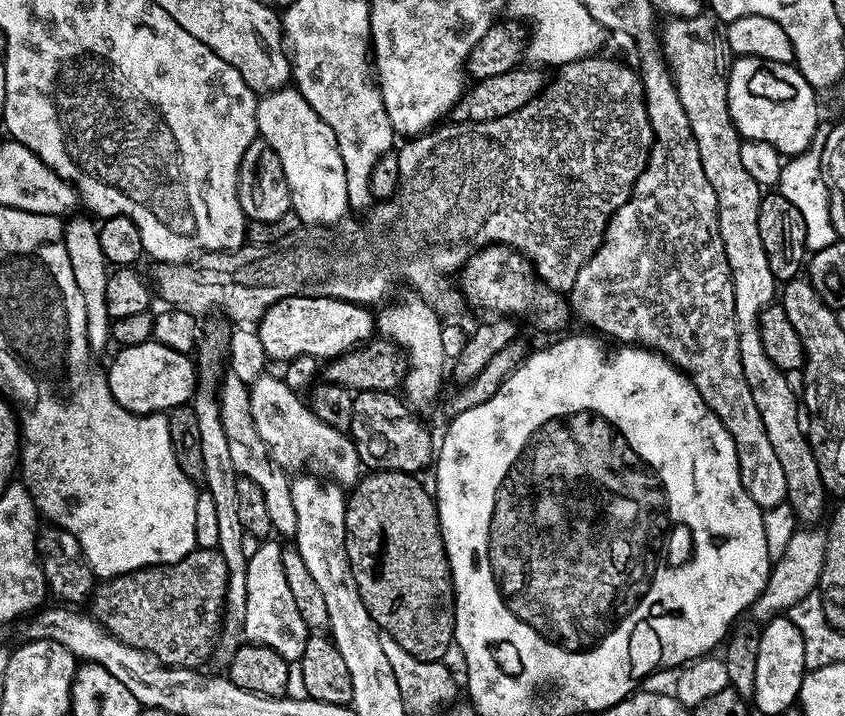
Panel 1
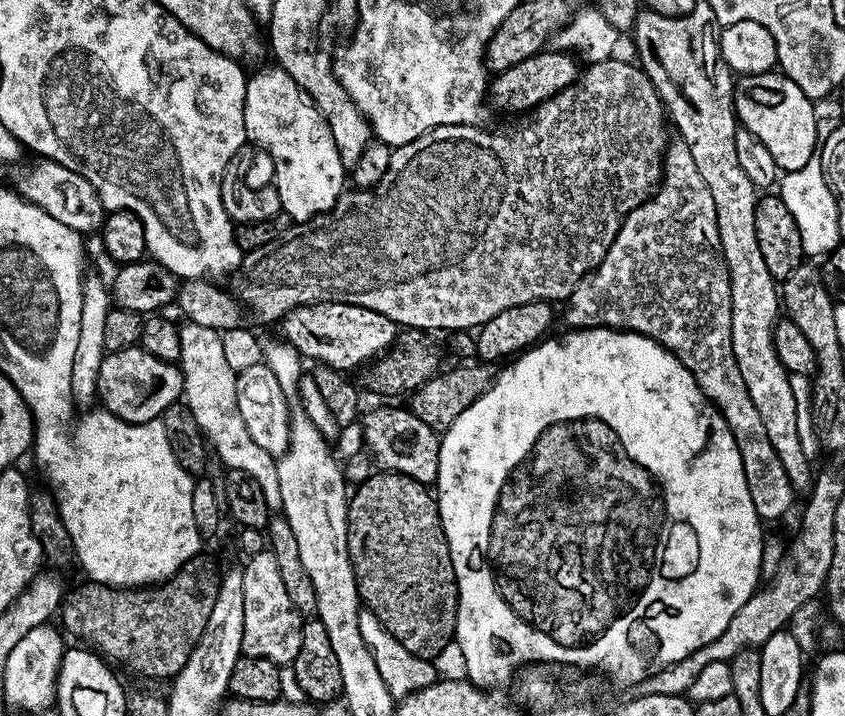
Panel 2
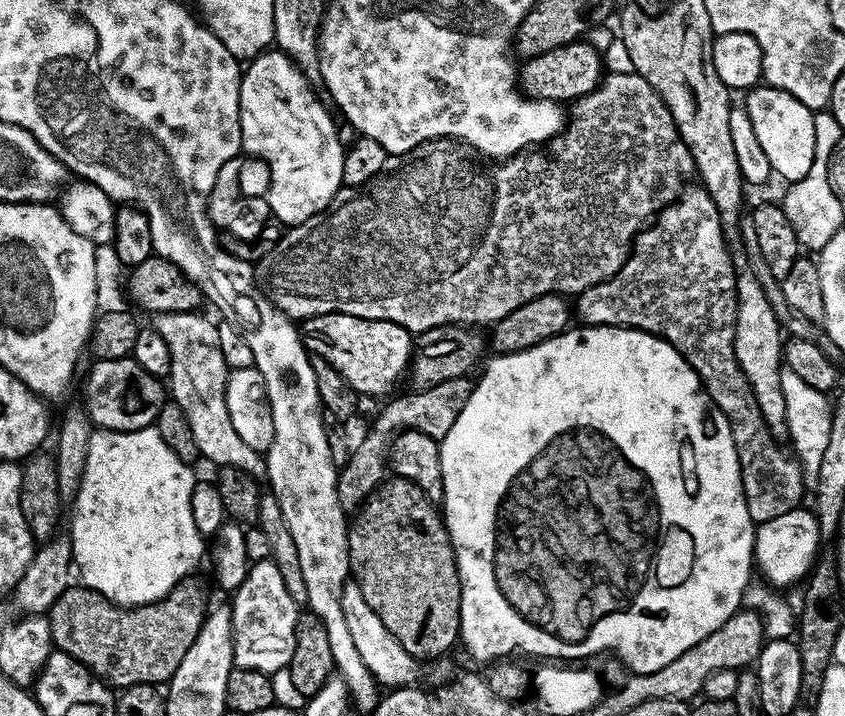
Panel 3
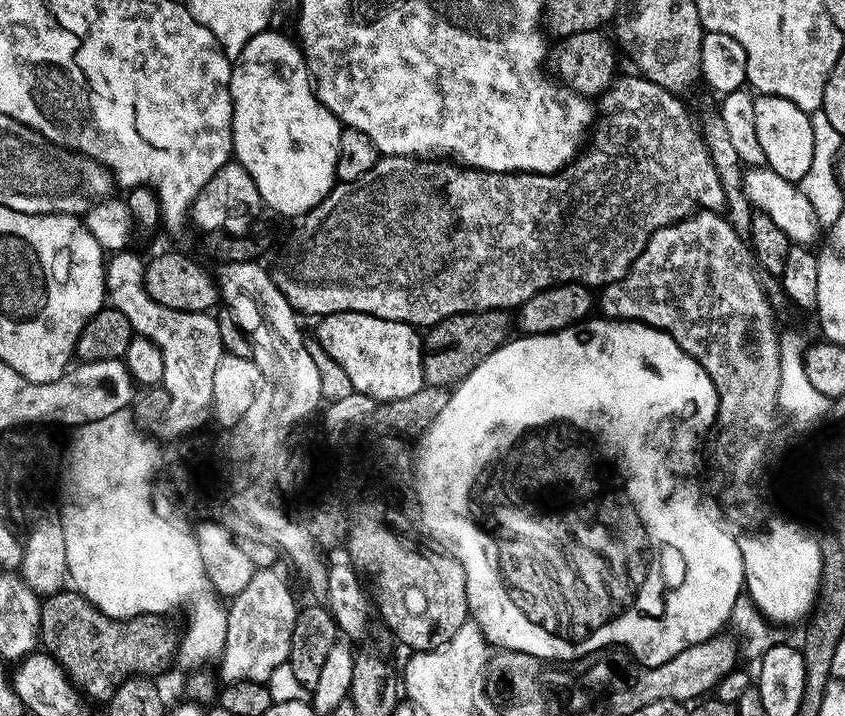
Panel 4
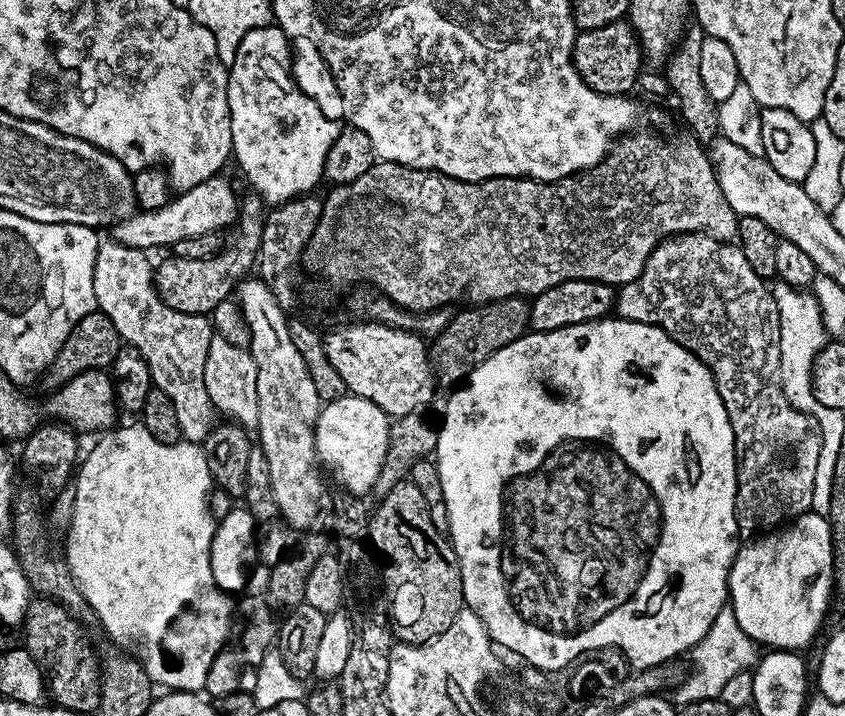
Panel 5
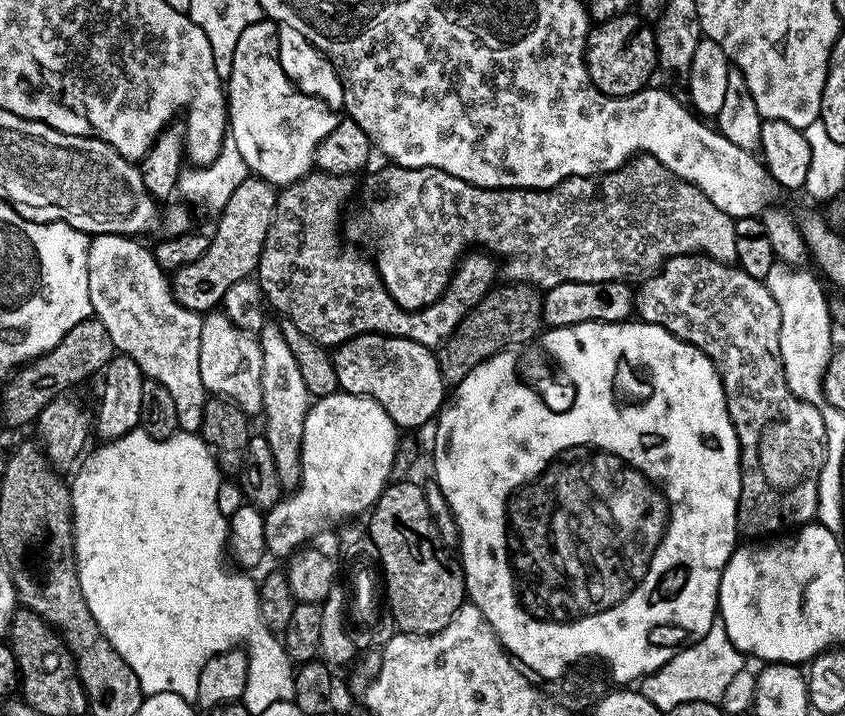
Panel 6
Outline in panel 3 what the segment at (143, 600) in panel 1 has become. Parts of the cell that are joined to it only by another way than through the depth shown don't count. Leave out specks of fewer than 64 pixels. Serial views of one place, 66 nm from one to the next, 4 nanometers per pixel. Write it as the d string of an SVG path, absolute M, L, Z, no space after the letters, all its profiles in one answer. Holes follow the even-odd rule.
M185 578L179 584L172 585L170 594L166 594L162 599L156 600L152 604L140 604L136 608L125 608L118 604L113 604L102 594L98 594L94 590L90 590L87 586L70 586L58 598L58 602L54 602L54 606L49 608L46 615L48 617L48 625L50 626L50 634L52 635L52 643L59 651L65 652L77 660L79 664L85 664L92 675L104 681L105 684L116 690L132 688L136 684L151 684L153 686L167 685L171 680L174 670L178 670L178 665L182 663L182 658L186 658L186 650L190 650L190 646L194 646L194 638L198 638L198 630L204 624L204 618L210 611L210 603L208 604L208 596L204 593L204 588L198 581L192 580L196 578Z

